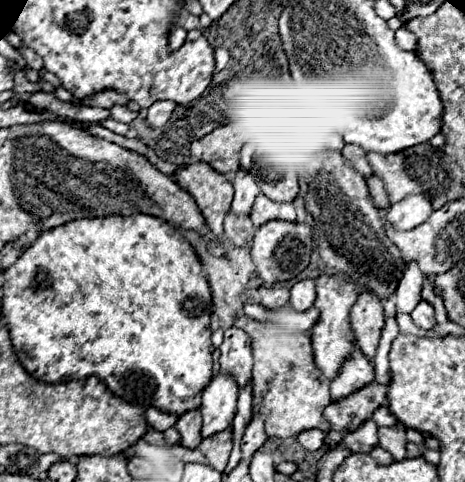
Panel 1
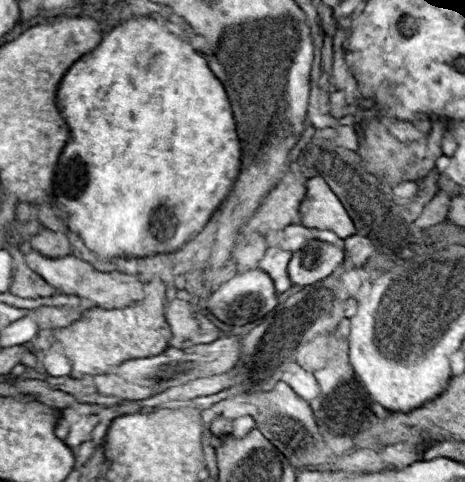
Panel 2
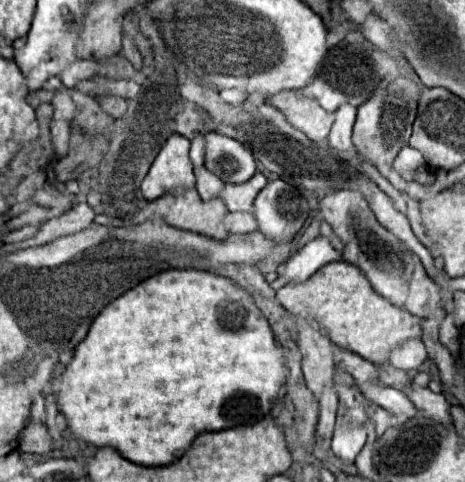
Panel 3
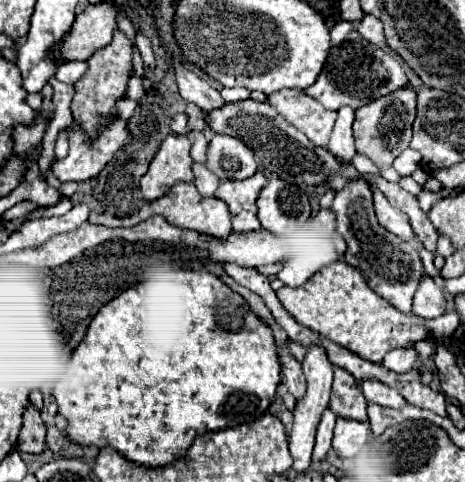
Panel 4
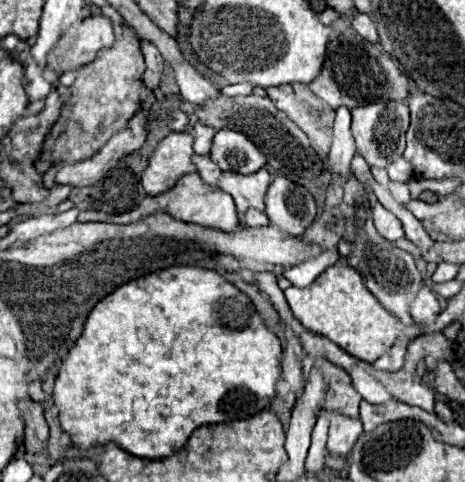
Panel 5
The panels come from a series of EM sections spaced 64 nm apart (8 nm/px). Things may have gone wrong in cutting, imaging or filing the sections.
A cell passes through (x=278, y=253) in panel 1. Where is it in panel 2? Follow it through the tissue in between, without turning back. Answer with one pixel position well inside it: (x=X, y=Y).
(x=244, y=299)

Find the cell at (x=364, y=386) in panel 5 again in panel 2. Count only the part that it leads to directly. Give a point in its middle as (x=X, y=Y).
(x=21, y=331)

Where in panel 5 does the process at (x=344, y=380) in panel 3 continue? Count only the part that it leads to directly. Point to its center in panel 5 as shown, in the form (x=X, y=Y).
(x=340, y=394)

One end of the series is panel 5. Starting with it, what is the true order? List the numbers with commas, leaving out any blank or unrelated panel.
5, 4, 3, 2, 1

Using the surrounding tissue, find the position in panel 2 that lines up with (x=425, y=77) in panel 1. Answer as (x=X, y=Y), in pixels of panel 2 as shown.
(x=431, y=387)

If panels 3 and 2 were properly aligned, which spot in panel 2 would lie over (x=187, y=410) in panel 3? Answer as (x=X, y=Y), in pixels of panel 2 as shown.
(x=97, y=128)

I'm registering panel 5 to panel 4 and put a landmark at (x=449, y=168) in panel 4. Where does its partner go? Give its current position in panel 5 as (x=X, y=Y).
(x=441, y=179)

